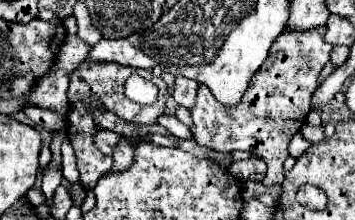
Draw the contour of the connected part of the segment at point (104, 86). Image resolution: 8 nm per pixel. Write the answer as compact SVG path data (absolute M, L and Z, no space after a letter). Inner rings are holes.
M79 63L79 67L77 67L77 69L73 71L73 75L71 75L71 83L69 83L69 89L67 89L67 99L69 99L69 103L75 103L75 101L83 101L83 99L87 99L87 97L97 97L97 99L101 101L101 105L103 105L107 111L115 113L119 119L123 119L123 121L127 121L127 123L149 125L149 123L155 123L159 115L163 115L165 103L167 103L167 93L169 93L167 83L165 83L161 77L155 79L151 71L127 69L127 67L123 67L123 65L111 65L111 63L107 63L107 65L83 65L83 63ZM129 75L139 75L139 77L143 77L143 79L153 81L153 83L159 87L159 99L157 99L153 105L139 105L139 103L129 101L129 99L125 97L125 93L123 93L123 85L125 85L125 81L127 81Z

